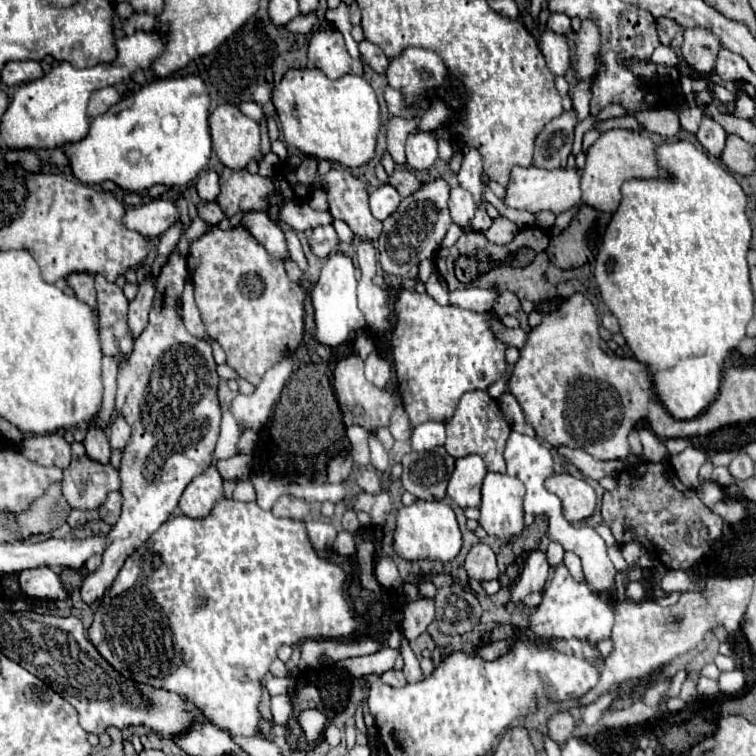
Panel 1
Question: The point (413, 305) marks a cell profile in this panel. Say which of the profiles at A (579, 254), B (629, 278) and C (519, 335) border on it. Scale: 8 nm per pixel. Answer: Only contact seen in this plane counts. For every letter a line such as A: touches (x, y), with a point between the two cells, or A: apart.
A: apart
B: apart
C: touches (496, 336)

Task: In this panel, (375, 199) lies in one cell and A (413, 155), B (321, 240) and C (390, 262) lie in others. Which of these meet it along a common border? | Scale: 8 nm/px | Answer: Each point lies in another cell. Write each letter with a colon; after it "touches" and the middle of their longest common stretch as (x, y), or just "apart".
A: apart
B: apart
C: touches (395, 211)

